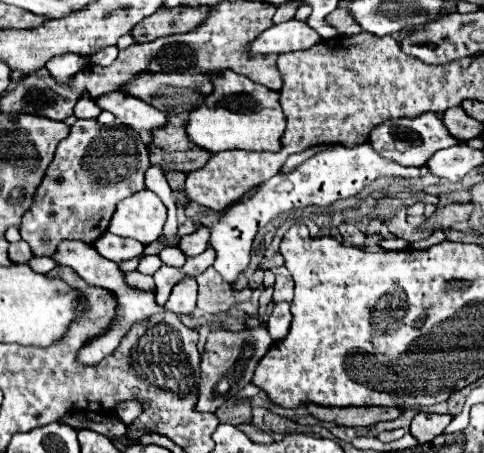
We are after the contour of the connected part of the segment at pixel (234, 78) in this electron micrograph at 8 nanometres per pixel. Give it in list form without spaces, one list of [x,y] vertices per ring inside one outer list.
[[[230,69],[210,73],[210,79],[214,91],[204,97],[200,107],[188,113],[186,121],[188,139],[210,153],[228,151],[228,149],[278,151],[280,137],[286,127],[286,117],[278,103],[278,93]]]

